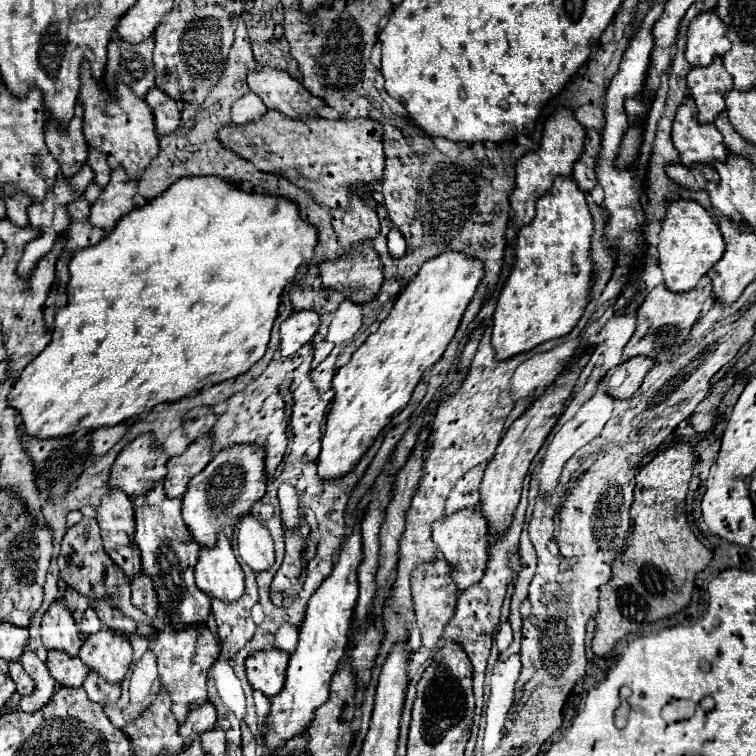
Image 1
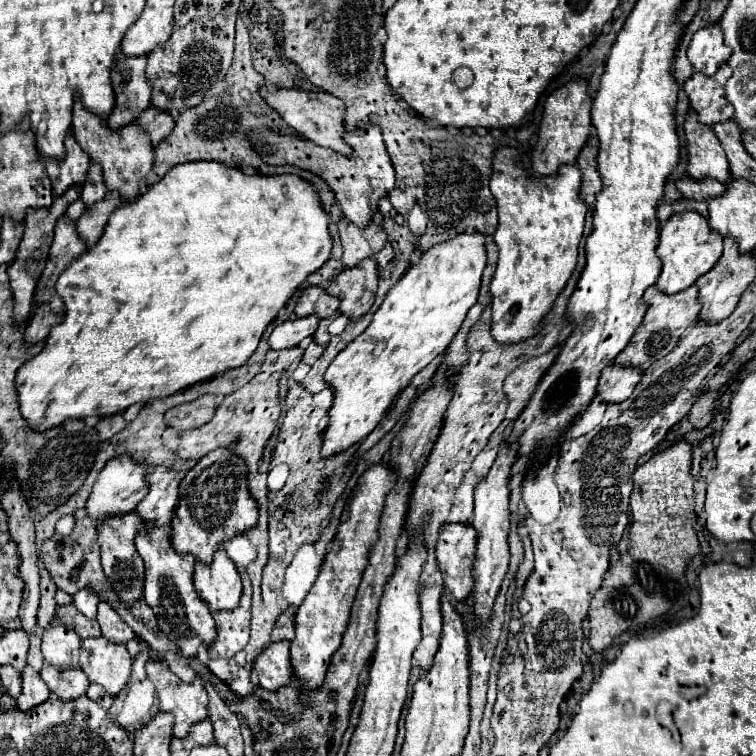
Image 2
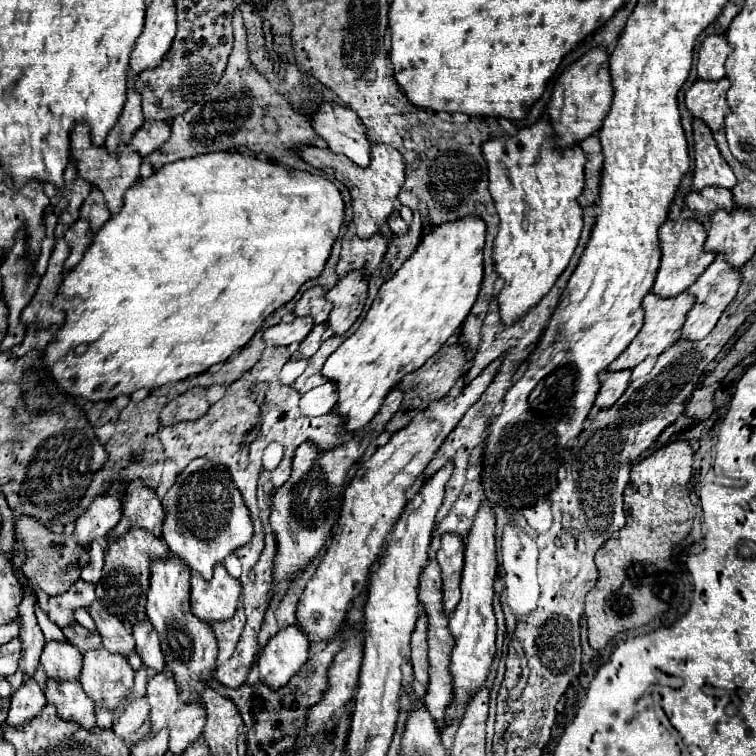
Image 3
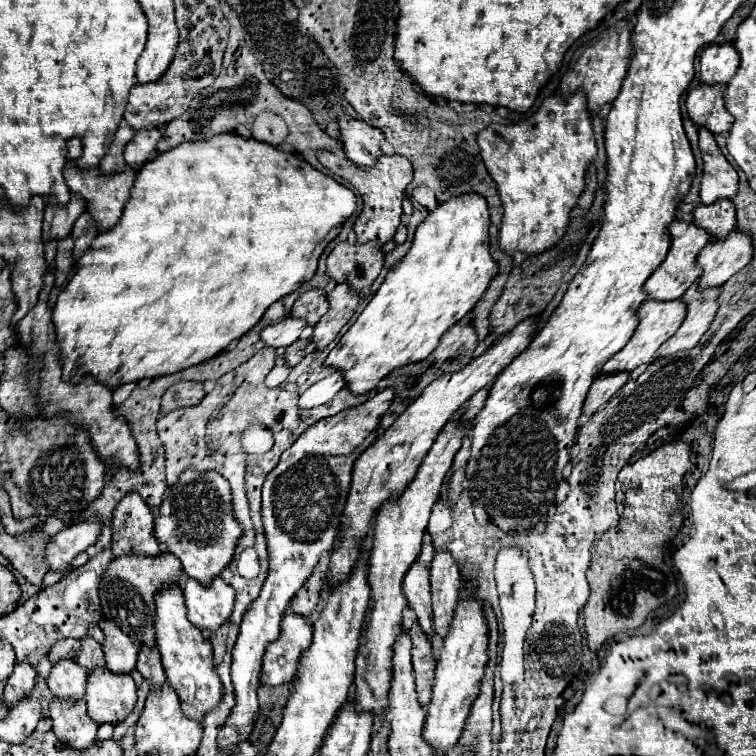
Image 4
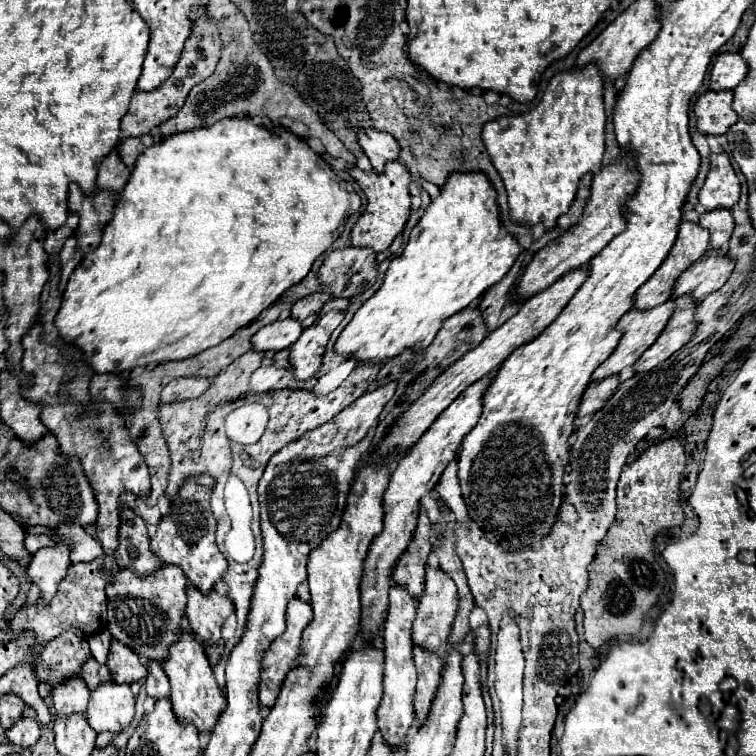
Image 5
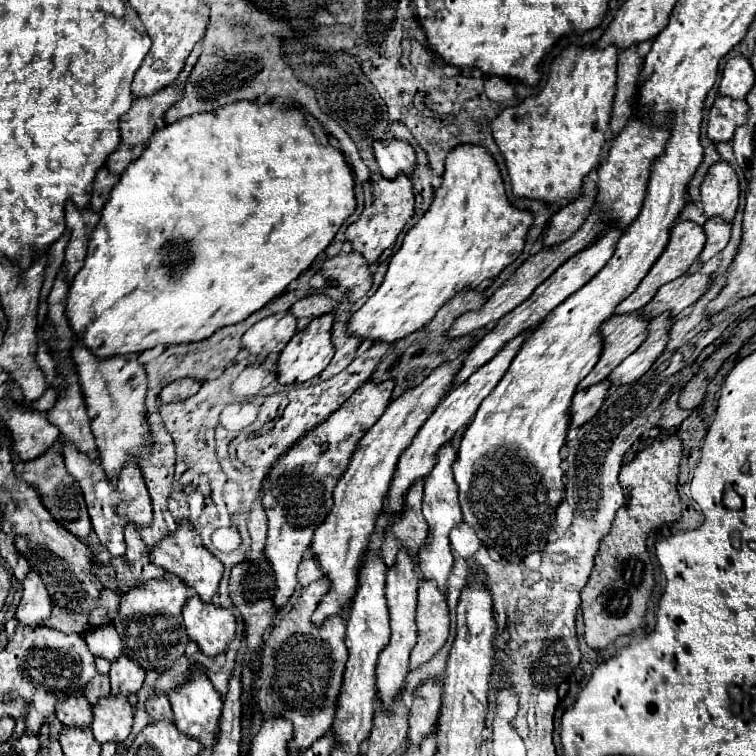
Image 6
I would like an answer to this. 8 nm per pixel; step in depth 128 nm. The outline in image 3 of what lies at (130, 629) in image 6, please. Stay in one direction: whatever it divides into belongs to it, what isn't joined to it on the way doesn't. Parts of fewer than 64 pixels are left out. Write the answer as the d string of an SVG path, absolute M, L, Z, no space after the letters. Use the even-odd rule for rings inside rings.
M132 528L120 538L108 538L104 554L102 580L96 586L96 596L102 604L124 624L136 624L146 618L146 592L150 584L150 562L152 558L164 558L168 546L162 538L156 538L152 532L142 528Z

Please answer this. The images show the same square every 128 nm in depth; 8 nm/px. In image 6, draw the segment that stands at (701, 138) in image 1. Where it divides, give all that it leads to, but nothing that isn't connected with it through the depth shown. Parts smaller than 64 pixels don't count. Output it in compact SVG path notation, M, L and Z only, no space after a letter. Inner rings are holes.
M724 160L716 162L710 168L700 188L700 198L706 218L720 216L722 220L730 222L738 208L738 196L740 196L740 186L734 168Z

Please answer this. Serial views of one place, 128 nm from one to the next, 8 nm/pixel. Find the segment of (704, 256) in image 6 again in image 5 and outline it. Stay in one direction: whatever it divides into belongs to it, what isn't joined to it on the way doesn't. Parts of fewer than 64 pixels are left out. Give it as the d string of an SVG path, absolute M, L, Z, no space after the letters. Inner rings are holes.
M716 208L716 210L710 210L710 212L702 212L698 224L710 230L710 246L714 250L718 250L720 246L726 246L726 242L732 236L732 230L734 230L732 212L726 210L726 208Z

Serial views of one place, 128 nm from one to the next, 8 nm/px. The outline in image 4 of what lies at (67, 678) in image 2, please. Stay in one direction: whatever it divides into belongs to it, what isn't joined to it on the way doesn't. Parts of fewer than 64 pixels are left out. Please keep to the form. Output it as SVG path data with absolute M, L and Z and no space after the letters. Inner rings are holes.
M54 698L50 702L50 718L54 722L56 736L76 750L84 750L96 740L98 724L86 714L86 702L82 698Z

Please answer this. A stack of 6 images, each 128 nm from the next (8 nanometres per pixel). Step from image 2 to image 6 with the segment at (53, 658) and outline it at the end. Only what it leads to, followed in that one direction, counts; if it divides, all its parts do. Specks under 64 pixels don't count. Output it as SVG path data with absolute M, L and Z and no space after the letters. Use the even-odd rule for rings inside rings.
M84 694L70 696L68 700L56 704L56 718L64 726L90 726L92 724L92 706Z

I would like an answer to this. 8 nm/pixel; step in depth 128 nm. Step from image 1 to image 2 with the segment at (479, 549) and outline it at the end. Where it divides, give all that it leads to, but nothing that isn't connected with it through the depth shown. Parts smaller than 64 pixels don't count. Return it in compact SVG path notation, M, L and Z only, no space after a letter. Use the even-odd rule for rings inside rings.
M444 524L438 534L436 560L442 572L446 590L460 602L466 600L474 590L474 558L476 558L476 528L470 524Z

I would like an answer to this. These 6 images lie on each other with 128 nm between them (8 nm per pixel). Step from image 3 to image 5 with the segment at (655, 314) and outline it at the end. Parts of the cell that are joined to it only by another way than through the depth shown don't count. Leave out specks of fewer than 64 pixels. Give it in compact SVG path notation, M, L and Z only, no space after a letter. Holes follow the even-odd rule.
M668 300L666 304L650 308L650 310L632 308L630 312L626 312L618 322L618 328L624 332L618 348L606 362L602 362L596 368L592 378L602 380L606 376L618 374L626 366L632 366L658 340L658 336L666 328L674 308L676 308L676 304L672 300Z

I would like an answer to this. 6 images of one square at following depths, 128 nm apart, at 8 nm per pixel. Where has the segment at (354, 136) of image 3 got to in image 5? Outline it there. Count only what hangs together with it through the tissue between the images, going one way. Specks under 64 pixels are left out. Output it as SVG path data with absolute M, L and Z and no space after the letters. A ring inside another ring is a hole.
M358 130L358 144L368 156L374 170L384 172L384 164L388 160L396 160L400 154L400 146L392 134L380 130Z

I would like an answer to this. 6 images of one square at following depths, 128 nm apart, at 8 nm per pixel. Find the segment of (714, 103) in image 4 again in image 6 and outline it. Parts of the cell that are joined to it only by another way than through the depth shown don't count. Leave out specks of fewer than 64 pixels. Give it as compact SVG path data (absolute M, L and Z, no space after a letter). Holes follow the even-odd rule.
M716 96L710 114L708 114L708 128L706 136L712 142L726 142L732 140L736 126L744 124L748 112L748 104L744 100Z

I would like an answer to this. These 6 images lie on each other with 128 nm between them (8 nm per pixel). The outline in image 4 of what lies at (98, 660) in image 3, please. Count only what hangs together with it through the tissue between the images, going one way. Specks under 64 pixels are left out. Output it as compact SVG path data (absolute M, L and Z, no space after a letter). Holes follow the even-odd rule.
M106 666L88 672L88 714L98 724L122 722L136 704L136 684L130 674L114 674Z

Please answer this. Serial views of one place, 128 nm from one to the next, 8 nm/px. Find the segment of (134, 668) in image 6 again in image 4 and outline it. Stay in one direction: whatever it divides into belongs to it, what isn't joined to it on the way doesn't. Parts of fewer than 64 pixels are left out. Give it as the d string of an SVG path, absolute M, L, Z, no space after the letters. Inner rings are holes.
M100 620L98 626L104 632L104 654L106 654L106 666L112 672L132 672L138 658L138 648L130 640L128 634L124 634L116 624L108 620Z

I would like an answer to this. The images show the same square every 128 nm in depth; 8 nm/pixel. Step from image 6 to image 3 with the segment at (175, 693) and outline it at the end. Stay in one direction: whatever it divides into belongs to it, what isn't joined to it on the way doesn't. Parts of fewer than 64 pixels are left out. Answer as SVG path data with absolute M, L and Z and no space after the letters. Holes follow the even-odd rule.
M168 554L164 560L152 560L150 568L150 588L146 614L152 620L154 628L162 636L162 652L166 656L166 668L174 672L178 686L182 688L184 700L196 700L200 696L198 686L200 678L210 678L216 666L216 636L212 626L196 616L190 610L190 568L176 556Z

